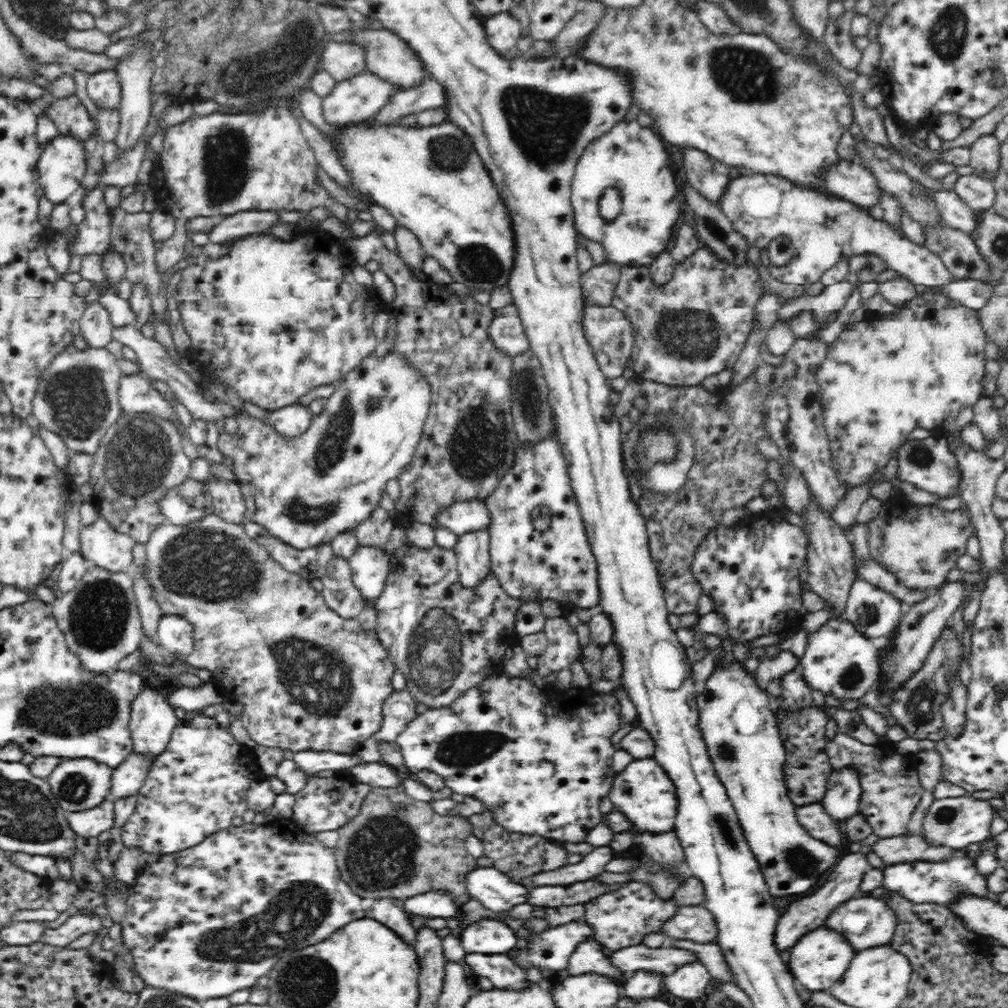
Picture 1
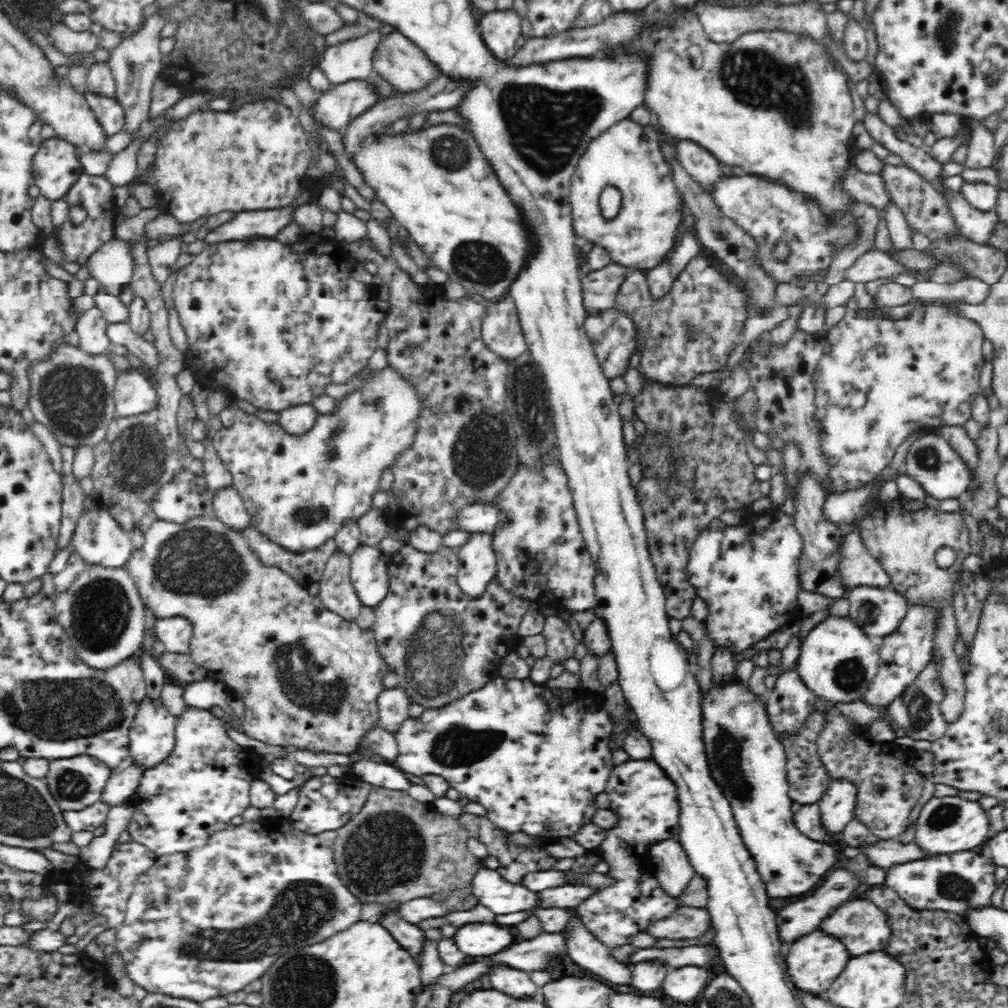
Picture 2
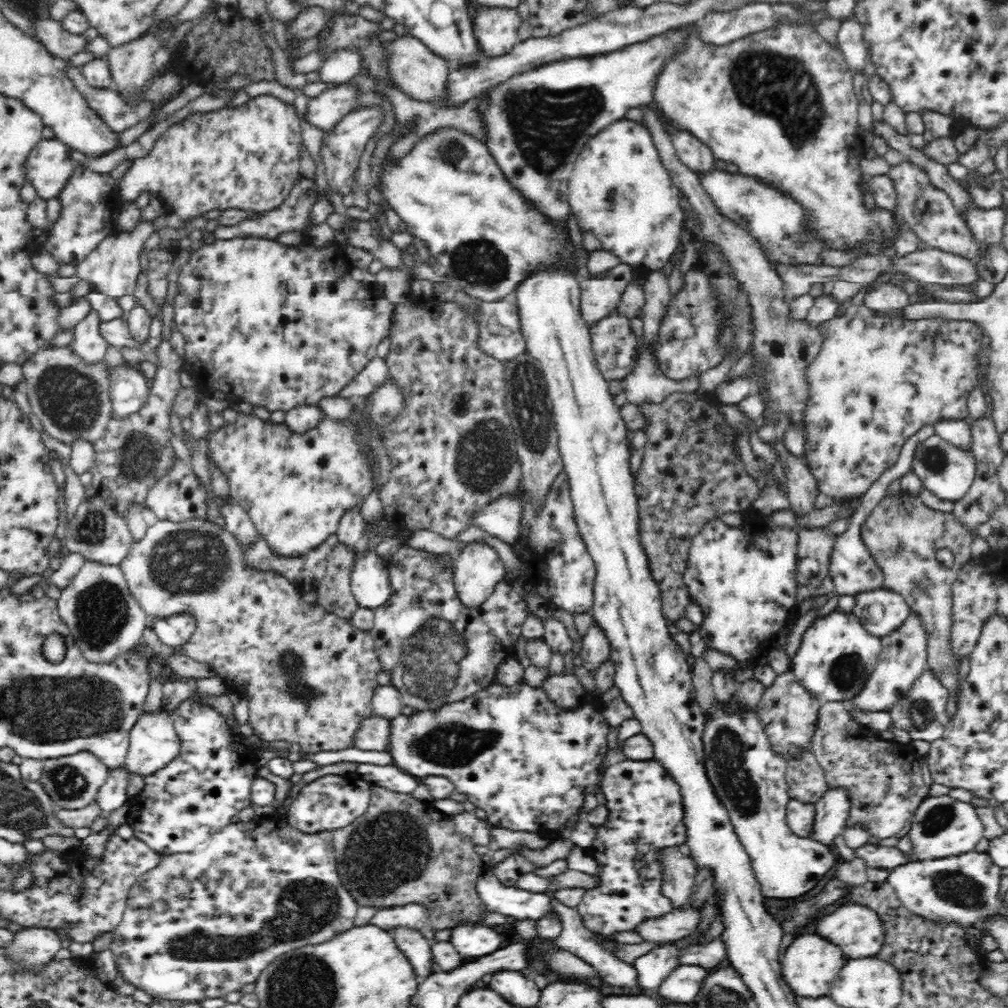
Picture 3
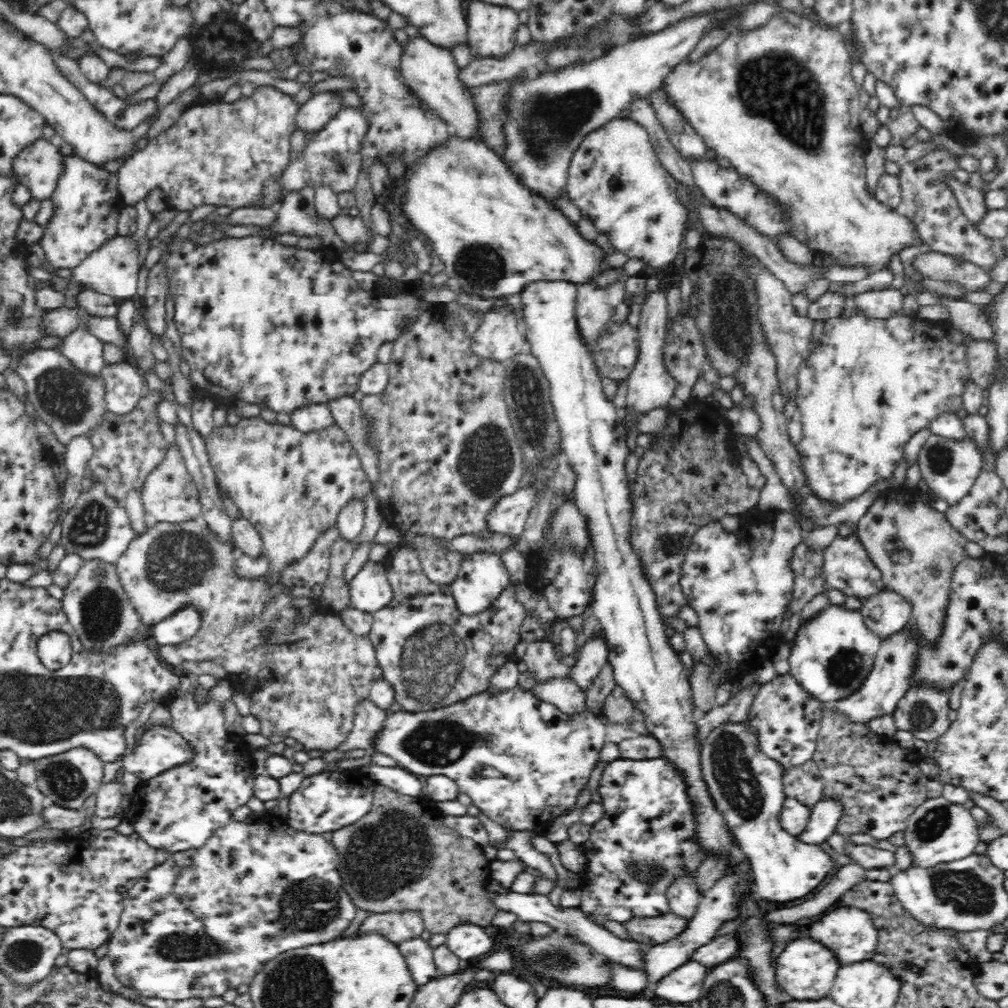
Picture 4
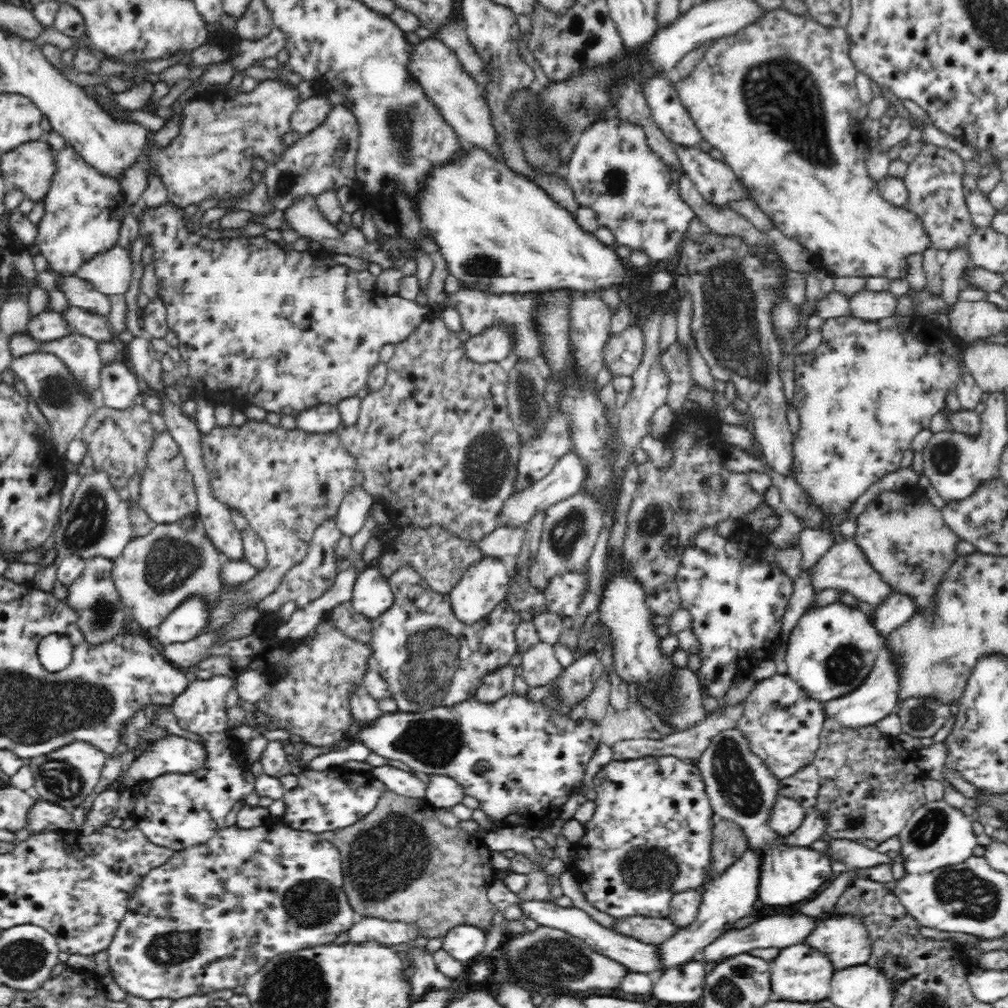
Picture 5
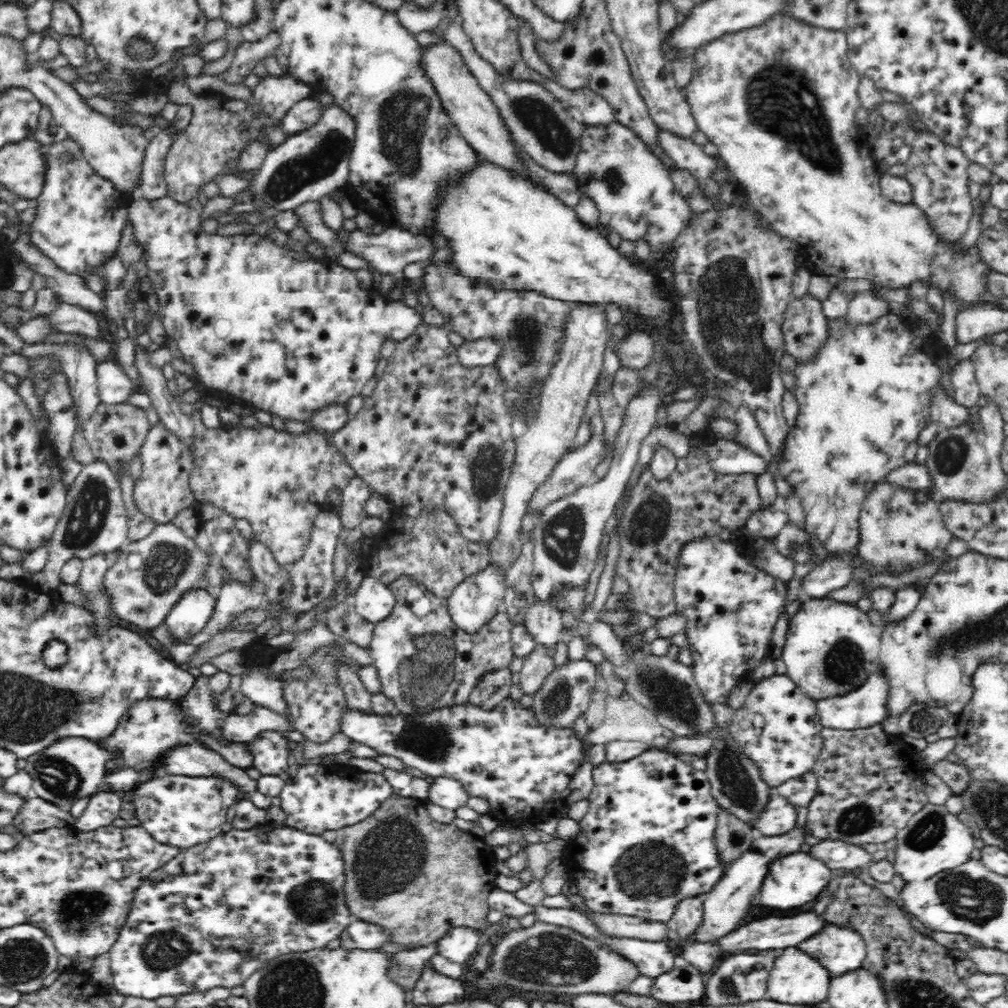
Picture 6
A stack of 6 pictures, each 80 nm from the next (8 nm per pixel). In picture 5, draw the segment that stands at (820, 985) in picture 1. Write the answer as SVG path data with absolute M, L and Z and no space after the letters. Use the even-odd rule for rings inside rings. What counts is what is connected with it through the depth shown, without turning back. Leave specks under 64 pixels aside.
M804 941L796 943L779 952L769 970L771 991L778 994L779 1000L794 1002L818 1002L828 999L831 992L831 980L837 972L832 960L820 949Z

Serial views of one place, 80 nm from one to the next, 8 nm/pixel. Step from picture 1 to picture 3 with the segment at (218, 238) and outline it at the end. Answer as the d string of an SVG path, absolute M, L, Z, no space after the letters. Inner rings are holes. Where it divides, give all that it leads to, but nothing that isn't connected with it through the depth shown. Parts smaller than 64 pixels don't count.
M303 178L294 186L294 190L290 192L290 196L284 200L284 202L275 208L274 210L266 212L256 212L252 216L248 216L246 220L242 220L233 224L232 226L220 225L214 232L210 233L208 238L214 238L216 240L234 240L234 238L273 238L276 239L283 232L300 230L305 234L308 230L308 212L310 207L317 200L317 188L314 181L308 178Z

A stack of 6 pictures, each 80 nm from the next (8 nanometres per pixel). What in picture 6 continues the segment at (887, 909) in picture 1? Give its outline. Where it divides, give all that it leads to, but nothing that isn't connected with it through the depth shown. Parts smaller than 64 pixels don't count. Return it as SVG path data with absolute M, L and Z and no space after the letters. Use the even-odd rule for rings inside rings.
M828 921L818 934L803 940L798 947L821 960L831 977L861 968L867 958L863 936L838 922Z

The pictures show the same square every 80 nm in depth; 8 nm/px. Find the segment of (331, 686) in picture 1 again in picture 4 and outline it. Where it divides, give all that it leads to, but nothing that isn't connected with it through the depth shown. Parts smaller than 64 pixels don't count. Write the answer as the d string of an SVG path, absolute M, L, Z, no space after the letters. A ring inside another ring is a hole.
M202 520L171 523L157 521L142 536L134 538L127 552L116 563L120 581L146 626L193 606L200 617L200 628L190 641L176 646L157 645L157 654L170 667L184 660L212 661L224 669L224 679L248 690L252 716L260 722L264 738L282 736L304 744L304 750L330 751L342 746L354 726L356 708L369 699L374 670L378 668L375 646L369 635L357 635L339 614L326 609L312 611L307 619L298 619L292 587L281 581L268 581L266 575L242 577L236 571L240 551L233 542L225 542Z

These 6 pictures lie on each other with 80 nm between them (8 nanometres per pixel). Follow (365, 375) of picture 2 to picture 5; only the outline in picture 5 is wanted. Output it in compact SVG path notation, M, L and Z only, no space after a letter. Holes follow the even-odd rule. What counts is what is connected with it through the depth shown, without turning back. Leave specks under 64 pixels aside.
M248 420L242 426L214 428L203 436L203 454L206 467L210 472L216 498L224 505L244 514L247 524L258 533L267 551L267 565L256 578L240 583L239 589L226 594L224 600L216 606L212 614L212 625L224 625L231 618L250 606L272 594L280 586L282 578L296 563L300 563L311 546L315 530L324 521L334 519L340 504L352 490L364 488L365 475L356 459L339 439L340 430L328 433L308 433L300 429L285 430L281 426L272 426L268 422Z

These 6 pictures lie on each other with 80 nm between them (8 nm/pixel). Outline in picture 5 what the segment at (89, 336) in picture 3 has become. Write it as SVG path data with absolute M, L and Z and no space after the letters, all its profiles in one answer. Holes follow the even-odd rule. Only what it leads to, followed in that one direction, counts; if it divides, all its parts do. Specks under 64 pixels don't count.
M70 333L62 338L40 344L38 351L52 352L80 379L82 387L88 389L90 395L98 395L100 389L100 372L105 365L98 352L97 340L82 333Z

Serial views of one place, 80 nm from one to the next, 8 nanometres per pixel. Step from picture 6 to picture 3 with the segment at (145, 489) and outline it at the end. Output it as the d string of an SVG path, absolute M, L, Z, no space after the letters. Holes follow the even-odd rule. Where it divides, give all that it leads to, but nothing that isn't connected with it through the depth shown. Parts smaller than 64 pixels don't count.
M176 460L175 465L164 479L161 479L156 487L150 490L146 498L146 506L156 514L158 520L169 520L172 522L184 522L190 519L206 519L210 497L206 487L199 481L199 477L193 472L189 465L181 460Z

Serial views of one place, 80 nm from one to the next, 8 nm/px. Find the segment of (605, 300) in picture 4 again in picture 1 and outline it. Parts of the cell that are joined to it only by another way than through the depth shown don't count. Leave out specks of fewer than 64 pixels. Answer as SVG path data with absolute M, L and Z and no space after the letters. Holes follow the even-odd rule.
M609 261L581 273L583 297L600 306L610 306L616 303L615 288L620 273L619 265Z

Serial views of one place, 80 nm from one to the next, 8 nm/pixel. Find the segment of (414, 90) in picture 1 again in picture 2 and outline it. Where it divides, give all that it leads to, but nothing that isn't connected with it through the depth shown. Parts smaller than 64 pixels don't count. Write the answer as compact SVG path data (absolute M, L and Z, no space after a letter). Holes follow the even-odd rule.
M440 76L434 78L434 80L430 80L428 84L424 85L423 89L408 92L396 91L396 94L387 96L379 104L376 104L374 108L362 114L356 120L352 120L345 130L340 130L340 132L342 131L342 135L344 135L344 145L346 145L348 156L351 158L353 152L359 149L359 144L368 136L376 134L382 128L386 128L386 126L390 126L390 124L394 124L396 121L400 121L403 117L407 118L409 115L413 116L414 114L418 114L418 112L424 111L428 113L432 110L454 109L464 91L465 86L463 84L455 84L454 81Z

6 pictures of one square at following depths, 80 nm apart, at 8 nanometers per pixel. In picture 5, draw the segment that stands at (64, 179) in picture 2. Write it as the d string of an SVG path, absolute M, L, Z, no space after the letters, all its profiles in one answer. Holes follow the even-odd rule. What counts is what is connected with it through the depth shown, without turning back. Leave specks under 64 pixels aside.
M45 140L27 142L3 156L2 171L12 187L22 190L25 197L35 202L42 200L50 192L58 170L55 158L56 155Z

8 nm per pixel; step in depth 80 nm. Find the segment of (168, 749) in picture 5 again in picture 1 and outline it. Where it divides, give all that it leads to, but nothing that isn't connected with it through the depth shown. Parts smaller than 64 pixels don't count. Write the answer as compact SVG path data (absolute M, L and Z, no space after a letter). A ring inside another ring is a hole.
M144 687L131 704L131 717L129 729L134 745L134 751L150 753L154 758L158 756L168 744L172 731L176 728L178 717L174 715L174 709L168 704L164 694L160 694L158 689Z

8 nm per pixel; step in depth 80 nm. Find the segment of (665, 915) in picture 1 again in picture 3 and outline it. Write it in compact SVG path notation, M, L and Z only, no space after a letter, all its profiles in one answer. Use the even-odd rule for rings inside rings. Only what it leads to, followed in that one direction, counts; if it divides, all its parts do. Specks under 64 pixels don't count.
M625 759L611 765L607 768L600 786L601 791L605 794L606 807L609 810L608 822L598 827L598 836L594 844L586 850L587 854L594 857L602 867L602 872L598 874L600 886L587 890L582 903L576 909L586 928L596 937L617 944L618 934L635 932L644 922L661 918L675 908L672 900L662 894L661 874L664 870L659 865L657 850L672 845L684 848L683 806L679 785L654 759Z

